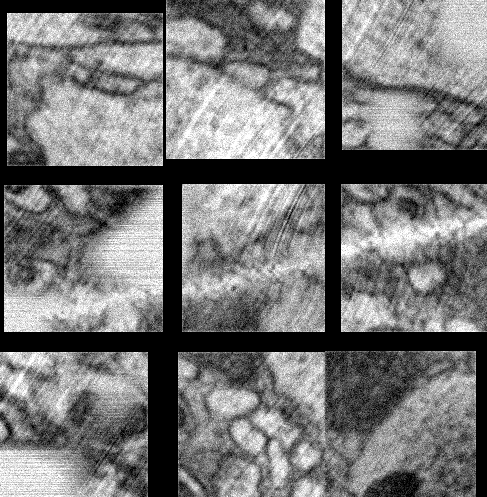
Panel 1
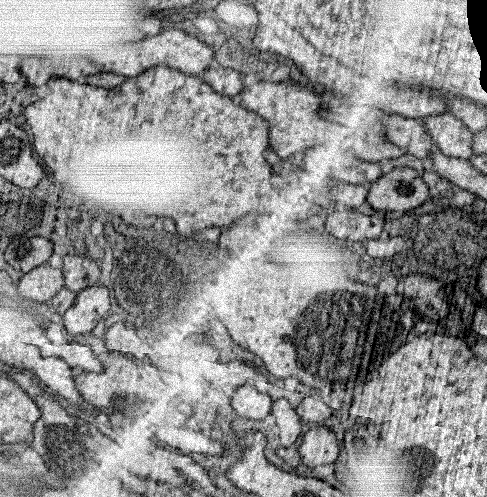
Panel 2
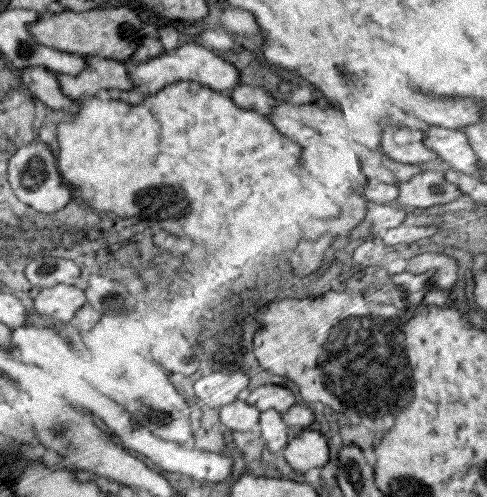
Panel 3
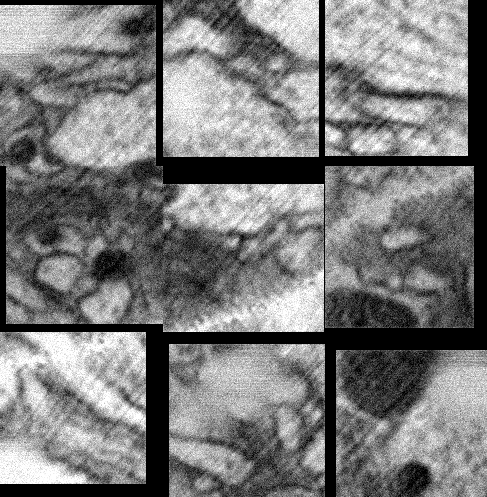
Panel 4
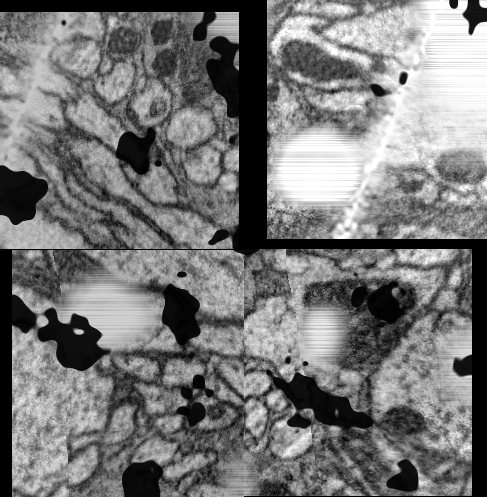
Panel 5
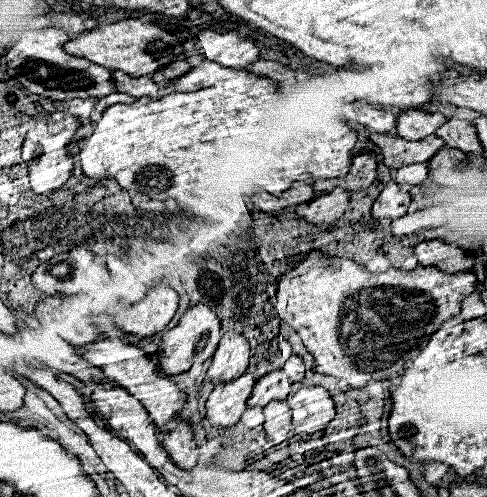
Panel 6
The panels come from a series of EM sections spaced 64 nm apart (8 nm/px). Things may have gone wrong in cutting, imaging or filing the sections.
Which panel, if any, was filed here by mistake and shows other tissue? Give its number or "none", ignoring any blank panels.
none

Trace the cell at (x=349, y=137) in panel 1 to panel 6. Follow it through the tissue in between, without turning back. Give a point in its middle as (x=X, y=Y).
(x=377, y=119)

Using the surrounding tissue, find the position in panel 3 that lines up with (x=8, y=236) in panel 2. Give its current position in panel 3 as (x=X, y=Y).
(x=26, y=255)

